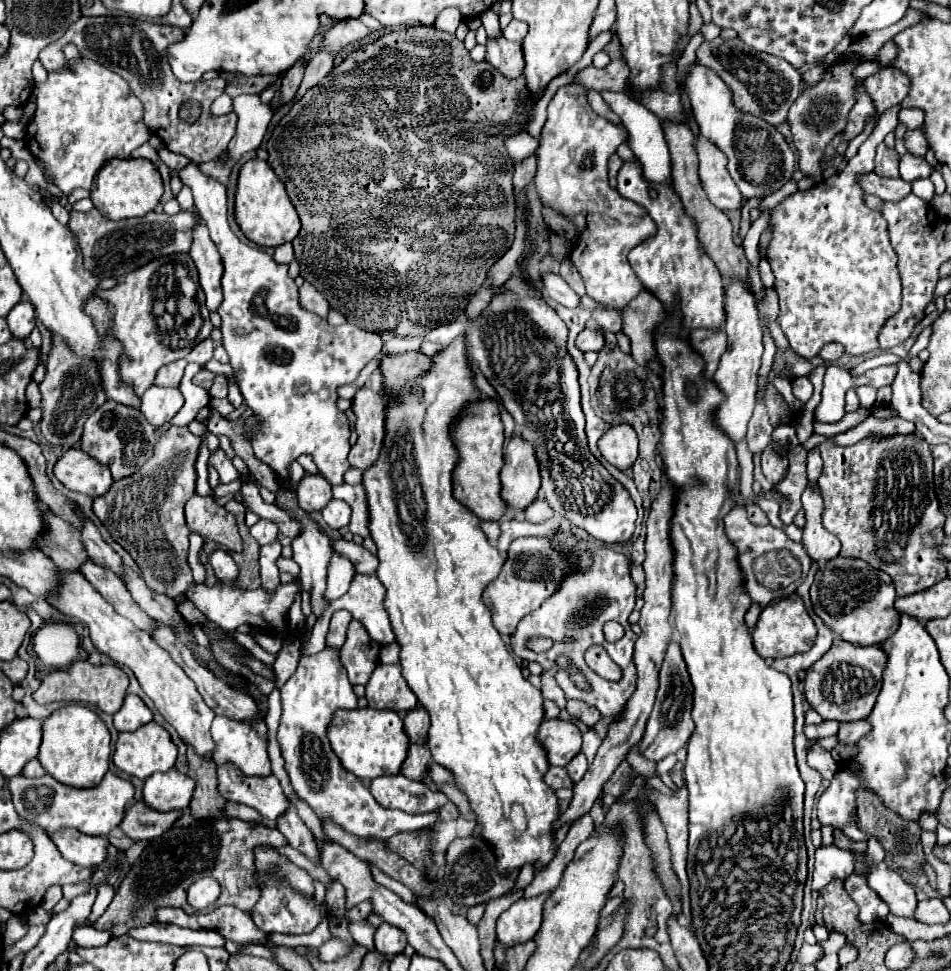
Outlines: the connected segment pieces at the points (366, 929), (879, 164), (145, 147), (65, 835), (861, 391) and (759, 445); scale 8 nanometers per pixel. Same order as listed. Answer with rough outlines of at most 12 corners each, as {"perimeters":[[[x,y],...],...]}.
{"perimeters":[[[367,920],[350,922],[357,943],[375,950],[376,929]],[[885,144],[875,156],[875,174],[899,178],[899,156]],[[141,144],[131,154],[157,164],[157,150],[151,144]],[[75,828],[49,838],[65,860],[87,866],[105,860],[105,838]],[[857,388],[863,408],[875,404],[875,388]],[[759,402],[749,422],[747,446],[751,454],[763,452],[771,442],[773,426]]]}

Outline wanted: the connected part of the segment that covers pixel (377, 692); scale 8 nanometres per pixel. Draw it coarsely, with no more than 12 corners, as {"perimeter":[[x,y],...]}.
{"perimeter":[[379,664],[365,686],[369,708],[409,712],[417,696],[401,664]]}

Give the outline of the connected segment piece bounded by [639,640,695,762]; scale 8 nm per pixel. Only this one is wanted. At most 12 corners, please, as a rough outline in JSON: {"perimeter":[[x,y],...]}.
{"perimeter":[[671,640],[639,752],[661,762],[695,728],[693,684]]}

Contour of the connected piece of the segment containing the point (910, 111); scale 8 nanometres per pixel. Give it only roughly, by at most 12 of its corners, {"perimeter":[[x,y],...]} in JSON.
{"perimeter":[[919,108],[899,112],[899,122],[907,130],[923,126],[923,112]]}

